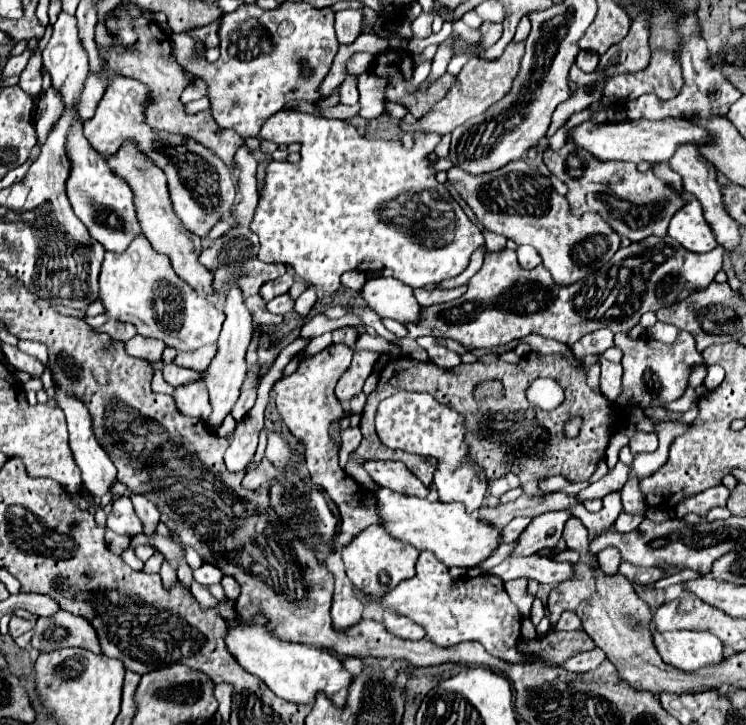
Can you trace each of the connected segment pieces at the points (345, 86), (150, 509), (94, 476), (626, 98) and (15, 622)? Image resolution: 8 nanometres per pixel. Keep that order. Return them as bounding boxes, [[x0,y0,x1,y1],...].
[[341,76,359,106],[129,492,159,536],[55,384,115,498],[603,48,683,106],[9,616,33,638]]

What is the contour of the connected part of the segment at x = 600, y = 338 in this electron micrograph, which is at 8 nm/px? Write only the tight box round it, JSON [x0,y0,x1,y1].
[571,330,613,358]

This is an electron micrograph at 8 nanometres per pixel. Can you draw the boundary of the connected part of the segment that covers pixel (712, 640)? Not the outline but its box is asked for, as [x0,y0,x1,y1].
[653,630,723,670]

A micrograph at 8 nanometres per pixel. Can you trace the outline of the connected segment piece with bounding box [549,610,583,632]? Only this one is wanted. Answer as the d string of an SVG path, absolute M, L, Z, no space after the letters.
M567 610L561 615L557 624L549 628L549 632L551 630L583 630L583 626L581 626L581 620L575 616L575 613Z

